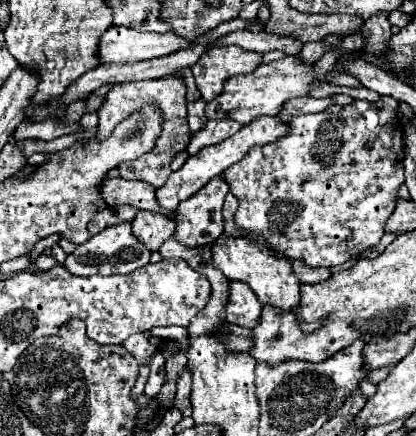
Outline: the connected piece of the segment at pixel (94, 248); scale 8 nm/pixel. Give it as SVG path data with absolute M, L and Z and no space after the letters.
M121 222L101 230L99 234L89 238L83 246L77 246L75 252L67 256L65 266L75 276L93 276L93 274L111 276L111 274L129 274L131 270L145 266L149 258L151 258L151 250L147 250L147 246L133 236L131 222Z

